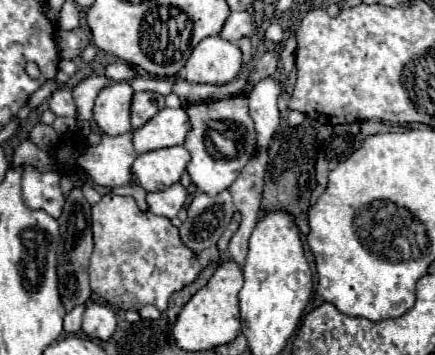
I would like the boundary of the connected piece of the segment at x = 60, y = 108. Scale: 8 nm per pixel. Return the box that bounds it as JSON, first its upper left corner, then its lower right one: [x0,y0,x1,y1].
[48,90,76,116]

